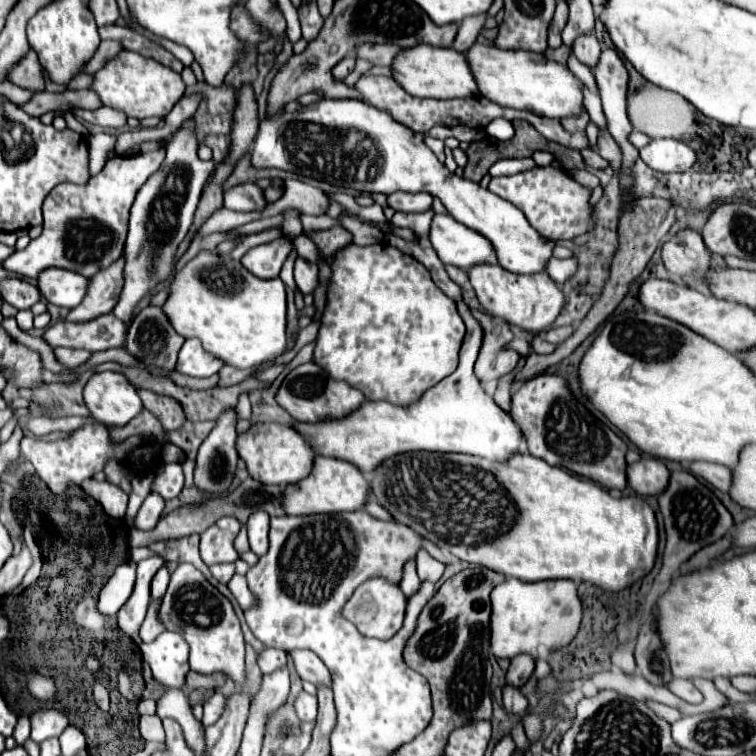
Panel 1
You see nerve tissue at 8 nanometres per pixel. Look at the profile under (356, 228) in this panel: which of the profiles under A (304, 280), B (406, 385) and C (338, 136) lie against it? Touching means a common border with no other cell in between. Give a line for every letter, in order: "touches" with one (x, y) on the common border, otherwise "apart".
A: apart
B: touches (366, 245)
C: apart

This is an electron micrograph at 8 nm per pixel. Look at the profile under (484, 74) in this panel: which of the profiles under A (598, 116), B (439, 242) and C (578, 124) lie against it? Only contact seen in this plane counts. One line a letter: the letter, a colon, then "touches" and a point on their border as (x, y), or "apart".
A: touches (583, 99)
B: apart
C: touches (573, 116)

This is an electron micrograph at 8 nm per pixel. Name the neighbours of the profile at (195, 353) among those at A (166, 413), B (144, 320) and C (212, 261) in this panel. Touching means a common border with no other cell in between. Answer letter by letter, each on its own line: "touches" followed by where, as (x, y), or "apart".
A: apart
B: touches (178, 353)
C: touches (205, 349)

